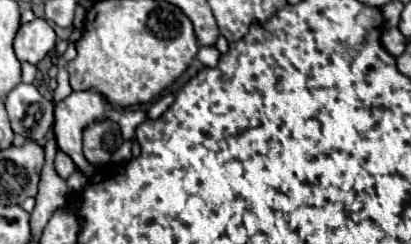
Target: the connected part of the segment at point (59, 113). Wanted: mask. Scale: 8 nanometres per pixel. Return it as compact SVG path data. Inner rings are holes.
M74 91L54 109L54 135L58 149L66 151L76 169L80 169L86 177L94 175L94 167L82 155L82 131L104 117L104 105L106 101L96 91Z

